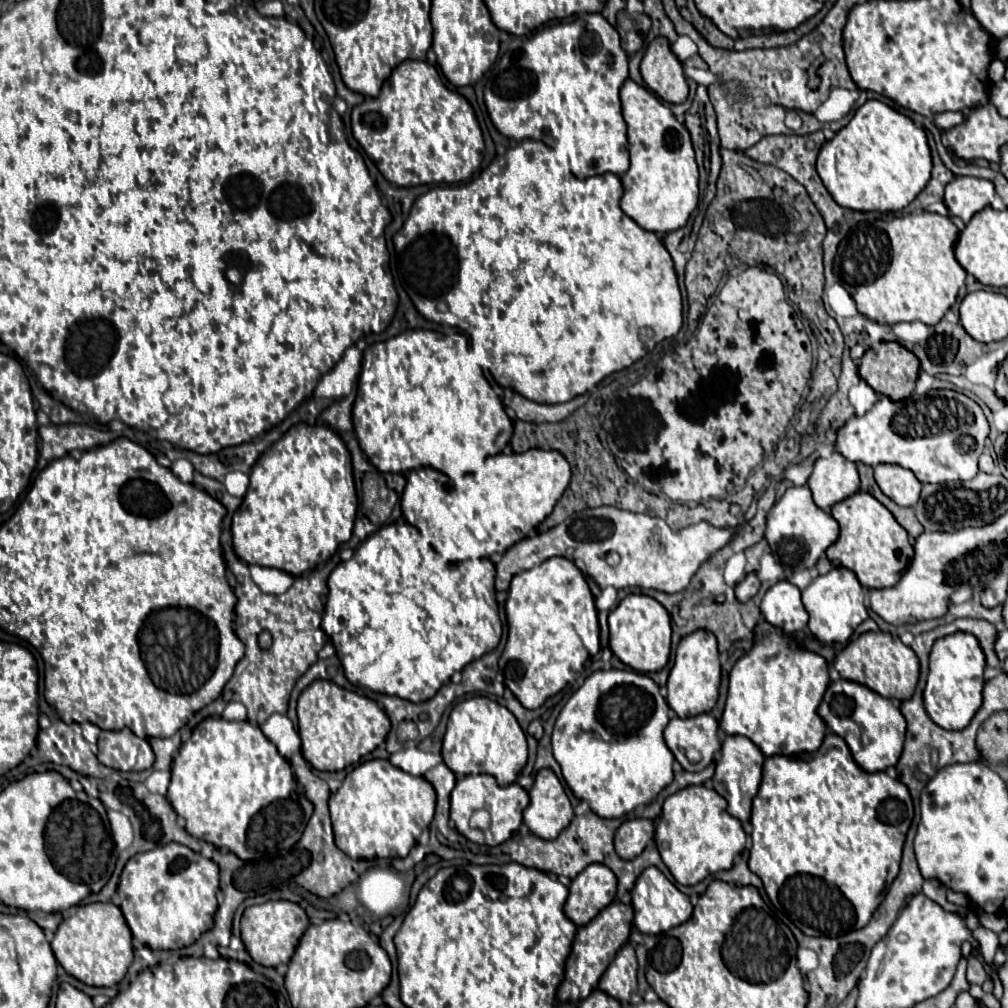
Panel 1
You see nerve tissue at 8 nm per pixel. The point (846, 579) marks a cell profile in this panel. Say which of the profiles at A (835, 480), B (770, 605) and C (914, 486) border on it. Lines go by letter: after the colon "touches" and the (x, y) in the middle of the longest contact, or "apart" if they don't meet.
A: apart
B: touches (805, 610)
C: apart

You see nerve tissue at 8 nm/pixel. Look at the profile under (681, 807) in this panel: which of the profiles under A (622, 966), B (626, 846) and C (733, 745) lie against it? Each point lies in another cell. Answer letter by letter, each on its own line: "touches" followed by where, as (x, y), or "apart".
A: apart
B: touches (654, 830)
C: touches (726, 804)

